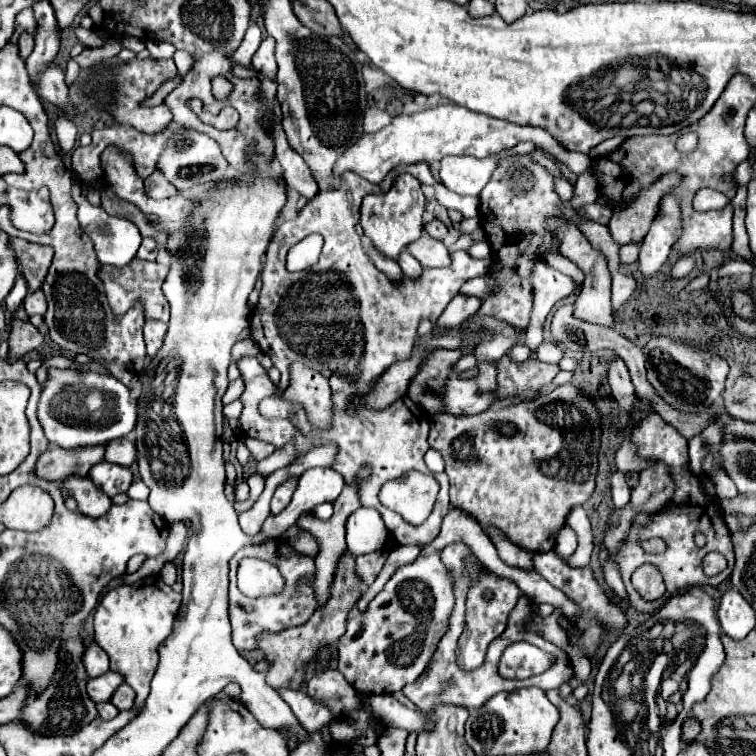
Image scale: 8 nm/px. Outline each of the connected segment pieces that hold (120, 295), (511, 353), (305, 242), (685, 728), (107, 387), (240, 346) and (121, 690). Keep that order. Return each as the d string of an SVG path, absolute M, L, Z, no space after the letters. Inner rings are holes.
M132 259L132 263L128 263L122 269L116 269L112 265L102 265L98 271L100 279L104 281L104 289L106 289L106 297L110 301L110 307L116 315L126 313L138 299L144 301L144 313L146 319L160 319L160 321L168 321L170 317L170 307L166 297L162 295L162 283L168 275L168 267L162 263L152 263L152 261L142 261L142 259Z
M524 344L517 345L511 348L506 355L508 355L512 361L516 361L516 363L522 363L528 360L530 355L530 350Z
M316 233L302 239L298 245L294 245L288 251L286 269L296 273L296 271L306 271L308 267L316 265L316 259L320 257L320 251L322 251L322 243L324 243L324 239Z
M690 717L688 721L684 721L684 725L682 725L682 741L686 745L694 743L696 737L698 737L698 733L700 733L700 723L694 717Z
M50 367L38 401L38 421L52 445L62 449L90 447L130 433L136 425L136 403L130 399L130 389L112 375ZM72 393L78 395L76 403L70 403Z
M248 337L248 339L240 339L234 347L232 347L232 359L238 361L244 355L258 355L260 347L256 347L256 343Z
M122 683L122 685L116 689L116 695L112 695L110 701L112 701L118 709L130 709L132 703L134 703L134 697L136 697L136 693L132 691L132 687L126 685L126 683Z

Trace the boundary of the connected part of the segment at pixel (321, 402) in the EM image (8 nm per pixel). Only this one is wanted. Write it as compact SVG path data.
M300 362L293 363L290 370L290 384L284 397L302 403L318 431L326 429L332 417L328 379L324 379L320 371L312 371L312 367Z

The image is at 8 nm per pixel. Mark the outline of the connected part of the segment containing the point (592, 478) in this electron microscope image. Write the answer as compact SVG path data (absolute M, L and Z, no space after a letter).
M562 385L540 395L528 403L514 403L506 407L488 409L478 415L454 417L438 415L438 439L430 439L430 447L440 451L450 477L450 503L480 523L500 527L508 539L520 549L532 553L552 551L556 535L564 527L568 513L584 505L596 485L598 451L602 439L602 413L594 399L580 387Z

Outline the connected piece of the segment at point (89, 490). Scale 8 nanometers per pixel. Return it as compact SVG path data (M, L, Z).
M70 477L64 485L70 491L70 495L78 501L78 511L86 517L98 519L106 515L106 511L112 507L110 497L106 497L100 489L96 489L88 477L82 479Z

